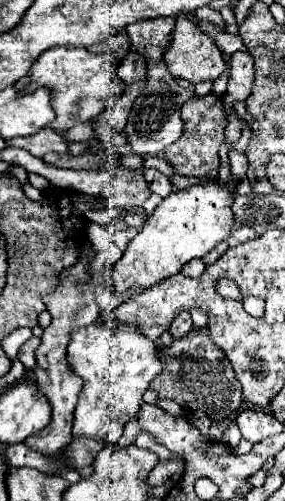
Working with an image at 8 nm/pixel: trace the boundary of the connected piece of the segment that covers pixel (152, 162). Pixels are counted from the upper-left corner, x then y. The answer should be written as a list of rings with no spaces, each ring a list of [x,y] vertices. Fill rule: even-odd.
[[[149,156],[147,157],[147,159],[144,159],[143,169],[147,168],[155,168],[168,177],[175,172],[167,161],[152,156]]]

